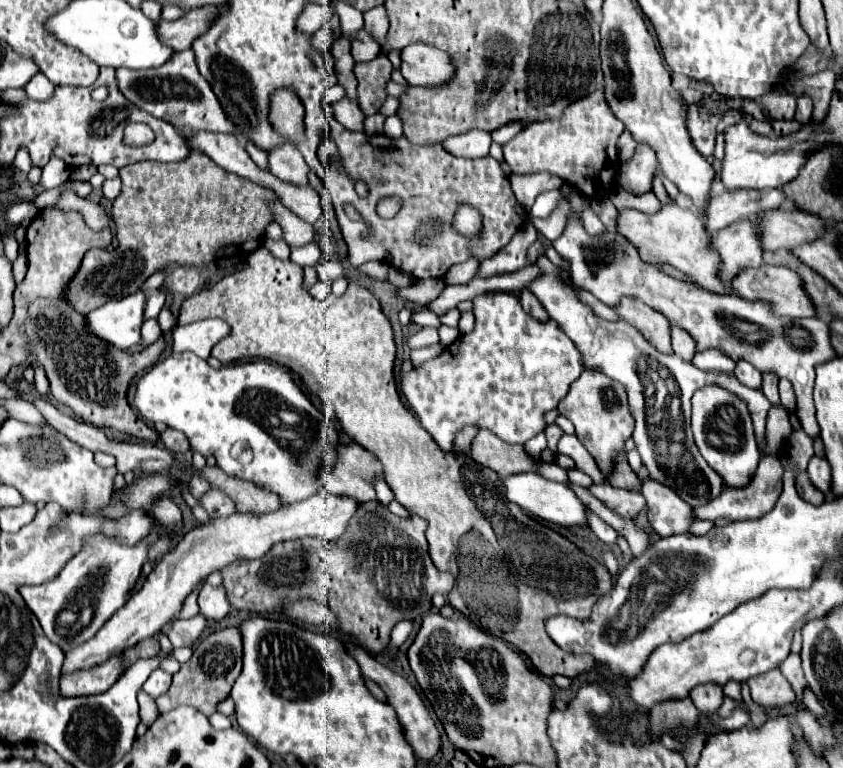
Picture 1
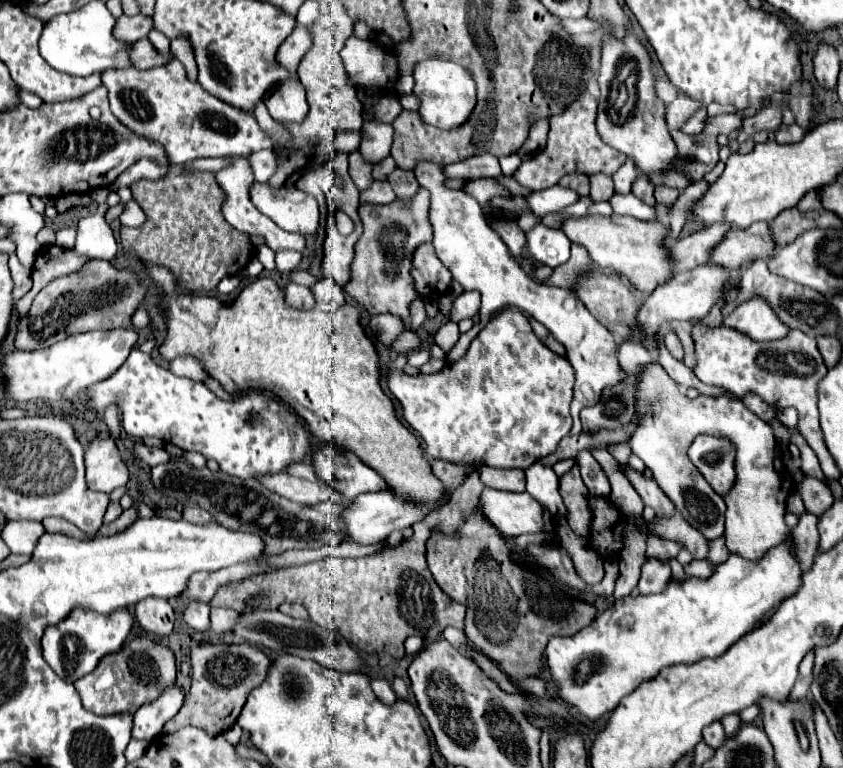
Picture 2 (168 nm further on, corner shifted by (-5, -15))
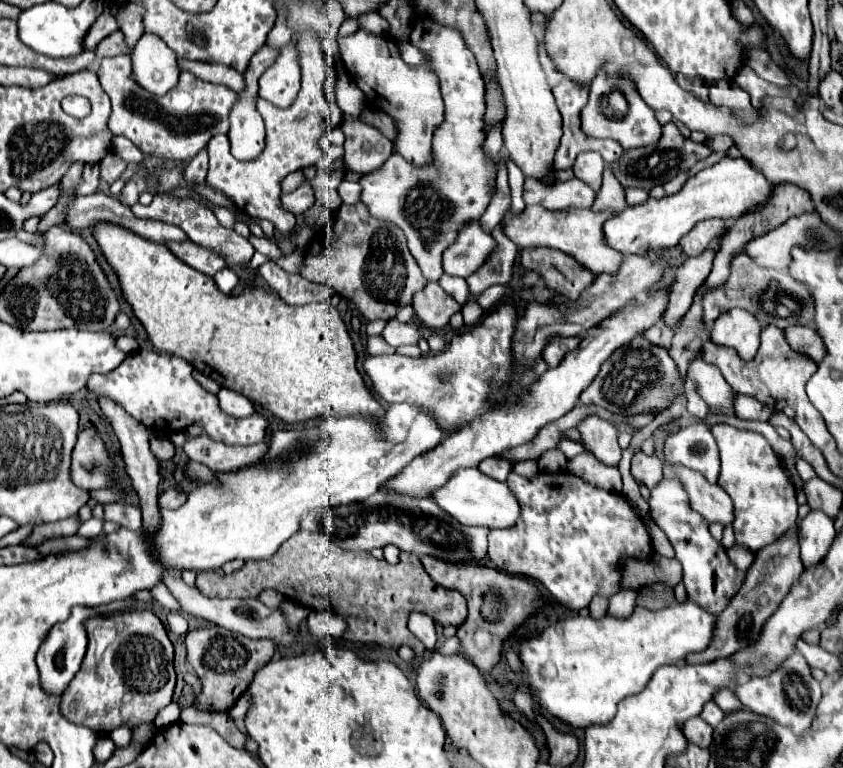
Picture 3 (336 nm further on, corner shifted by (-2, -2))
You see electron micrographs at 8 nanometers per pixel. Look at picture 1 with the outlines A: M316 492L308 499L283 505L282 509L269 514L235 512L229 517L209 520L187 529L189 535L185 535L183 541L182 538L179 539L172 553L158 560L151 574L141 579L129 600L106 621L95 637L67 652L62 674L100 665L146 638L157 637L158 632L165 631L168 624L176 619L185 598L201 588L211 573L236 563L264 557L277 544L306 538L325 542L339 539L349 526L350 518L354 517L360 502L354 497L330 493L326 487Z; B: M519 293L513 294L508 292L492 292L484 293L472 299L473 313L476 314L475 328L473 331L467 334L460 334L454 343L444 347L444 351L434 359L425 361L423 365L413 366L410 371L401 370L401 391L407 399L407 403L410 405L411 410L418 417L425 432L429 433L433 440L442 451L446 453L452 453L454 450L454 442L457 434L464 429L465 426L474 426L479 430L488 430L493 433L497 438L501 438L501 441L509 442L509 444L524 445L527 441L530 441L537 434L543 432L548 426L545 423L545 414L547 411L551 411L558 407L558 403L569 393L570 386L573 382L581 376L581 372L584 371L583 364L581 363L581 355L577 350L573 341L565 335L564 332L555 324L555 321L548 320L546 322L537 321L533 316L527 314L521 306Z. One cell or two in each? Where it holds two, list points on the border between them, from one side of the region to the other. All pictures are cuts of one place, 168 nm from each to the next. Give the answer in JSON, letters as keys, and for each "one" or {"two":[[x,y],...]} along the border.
{"A":"one","B":"one"}

